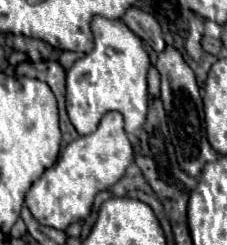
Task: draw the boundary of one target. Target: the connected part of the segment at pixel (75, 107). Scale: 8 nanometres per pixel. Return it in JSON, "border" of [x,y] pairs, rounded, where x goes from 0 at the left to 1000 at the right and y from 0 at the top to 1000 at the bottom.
{"border":[[[405,69],[414,200],[326,257],[291,298],[291,453],[352,551],[423,535],[441,486],[476,453],[546,469],[555,543],[590,543],[643,494],[652,453],[652,347],[643,298],[661,233],[617,151],[599,151],[546,94],[467,69]]]}

